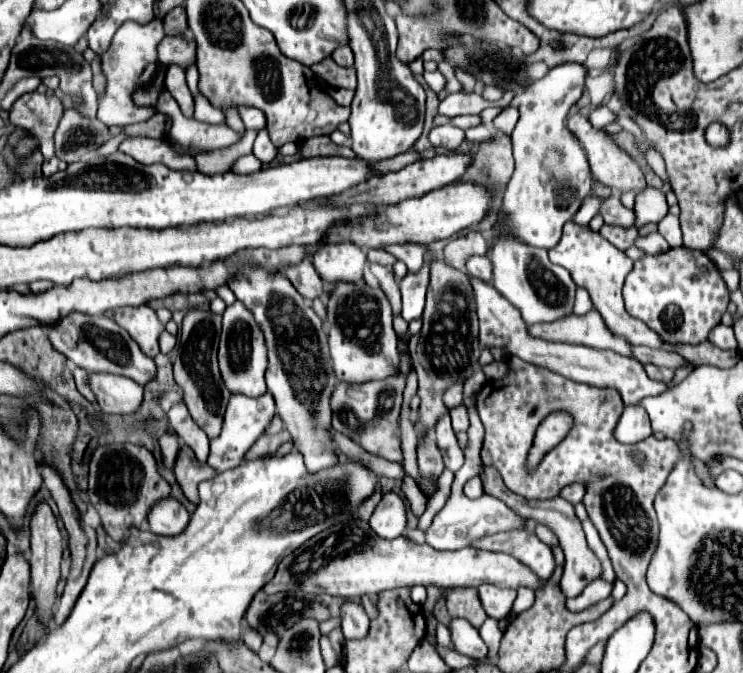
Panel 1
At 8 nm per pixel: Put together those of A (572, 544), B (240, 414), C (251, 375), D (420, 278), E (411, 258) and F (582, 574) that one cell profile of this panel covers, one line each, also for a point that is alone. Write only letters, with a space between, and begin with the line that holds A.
A F
B
C
D
E

